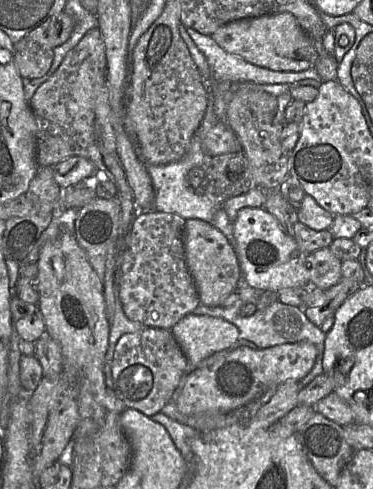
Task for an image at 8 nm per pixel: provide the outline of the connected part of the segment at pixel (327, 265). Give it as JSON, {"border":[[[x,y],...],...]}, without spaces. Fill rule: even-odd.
{"border":[[[329,247],[321,248],[306,257],[306,266],[312,286],[327,290],[337,284],[341,278],[342,261],[337,258]]]}

